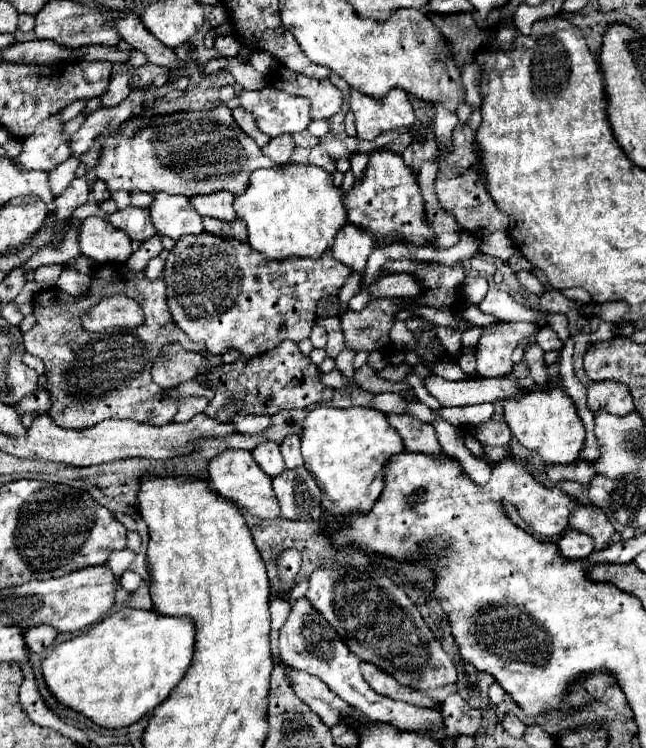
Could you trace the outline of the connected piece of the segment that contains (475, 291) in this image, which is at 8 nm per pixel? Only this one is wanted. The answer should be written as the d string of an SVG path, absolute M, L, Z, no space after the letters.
M467 277L465 283L463 283L463 295L467 301L471 303L481 303L481 299L485 297L489 285L487 285L487 279L485 277Z

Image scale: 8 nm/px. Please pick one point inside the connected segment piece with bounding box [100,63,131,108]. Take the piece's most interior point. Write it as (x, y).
(118, 90)

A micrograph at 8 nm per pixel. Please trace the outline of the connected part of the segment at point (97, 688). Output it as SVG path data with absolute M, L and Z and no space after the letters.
M119 609L99 621L87 633L69 639L51 649L51 653L43 659L43 679L51 695L65 707L89 717L93 723L101 727L129 727L137 723L143 715L151 713L159 703L163 703L169 693L177 687L191 665L193 655L193 639L195 627L191 627L191 619L183 617L167 617L155 611L143 609Z

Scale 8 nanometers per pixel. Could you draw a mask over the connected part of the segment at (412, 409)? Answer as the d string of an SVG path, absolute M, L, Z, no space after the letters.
M407 401L407 413L417 417L417 419L421 419L421 421L425 421L425 423L433 423L435 421L433 411L421 401Z

